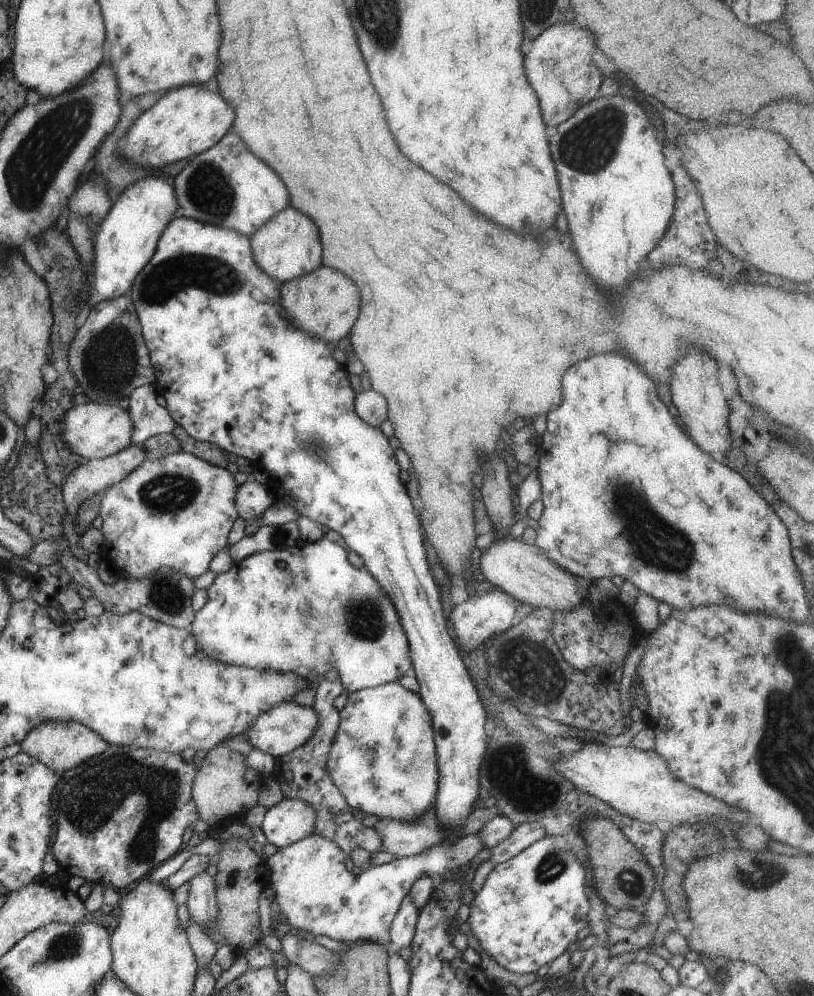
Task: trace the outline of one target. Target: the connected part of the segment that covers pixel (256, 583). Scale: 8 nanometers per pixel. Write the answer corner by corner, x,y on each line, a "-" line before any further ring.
325,536
322,540
313,544
304,544
304,548
292,546
290,549
280,551
256,552
239,562
232,562
229,570
223,571
206,589
207,600
201,610
195,612
195,618
188,626
191,636
194,638
198,650
202,650
209,658
224,665
249,667
260,671
272,670
276,673
292,673
315,669
323,676
332,665
337,666
339,674
343,677
350,692
360,691
367,687
376,687
385,683
398,681
408,672
413,665
409,655
409,645
400,625
397,613
390,598
378,585
378,582
366,569
354,568
347,560
348,550
344,545
328,540

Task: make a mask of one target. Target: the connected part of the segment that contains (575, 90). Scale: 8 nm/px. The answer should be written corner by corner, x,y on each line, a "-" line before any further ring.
556,24
544,30
534,42
530,52
524,56
524,68
528,82
538,94
543,122
547,128
556,128
568,121
580,106
589,104
599,92
600,72
592,62
590,48
594,36
572,24

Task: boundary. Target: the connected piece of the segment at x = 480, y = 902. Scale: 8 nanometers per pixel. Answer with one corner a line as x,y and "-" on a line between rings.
545,836
528,846
522,853
502,863
496,863
487,875
482,889
470,903
468,926
480,946
500,967
510,972
525,974
538,970
554,961
560,954
572,948
576,934
586,927
591,902
587,898
584,866
567,851
558,848
561,841

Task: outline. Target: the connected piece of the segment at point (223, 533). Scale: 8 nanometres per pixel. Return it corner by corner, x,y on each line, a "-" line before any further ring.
186,452
146,459
135,470
108,488
101,499
104,546
100,556
118,568
120,578
144,579
161,569
171,569
192,580
205,574
214,556
228,546
227,537
239,518
234,505
237,486
226,469
209,464

